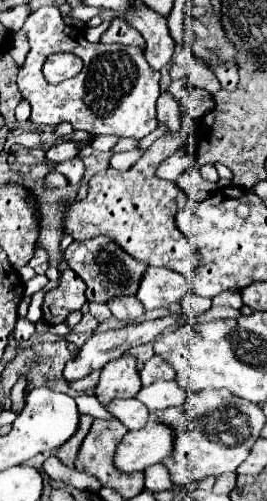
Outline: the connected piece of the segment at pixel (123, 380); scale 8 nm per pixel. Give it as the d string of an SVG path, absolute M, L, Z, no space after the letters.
M123 353L103 367L95 395L103 405L107 405L115 397L135 397L139 389L141 377L137 369L137 357L133 357L131 353Z

